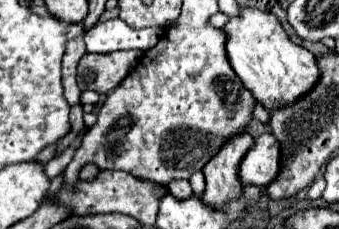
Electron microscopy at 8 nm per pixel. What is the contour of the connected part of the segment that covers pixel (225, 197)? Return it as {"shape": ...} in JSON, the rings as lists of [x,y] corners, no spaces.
{"shape":[[[236,134],[232,140],[220,148],[220,152],[204,166],[206,190],[202,192],[202,200],[210,208],[222,208],[228,202],[240,198],[244,194],[244,184],[240,182],[238,168],[240,158],[254,146],[254,138],[250,134]]]}

